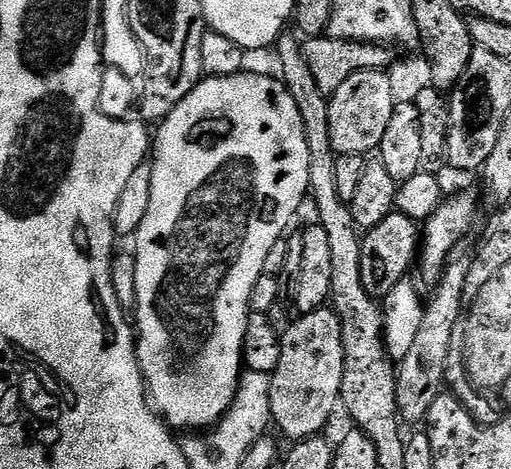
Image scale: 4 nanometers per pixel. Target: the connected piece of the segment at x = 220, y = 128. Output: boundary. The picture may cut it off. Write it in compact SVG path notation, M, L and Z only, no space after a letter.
M242 71L230 77L205 77L156 126L157 133L155 129L155 144L151 149L151 201L147 215L135 234L135 316L138 321L138 325L135 325L135 357L141 363L143 385L153 408L174 431L208 430L232 407L243 376L251 291L264 274L267 251L271 251L271 247L275 247L275 243L286 236L285 228L292 223L293 216L300 211L301 204L307 201L309 193L309 152L303 115L299 115L299 107L295 107L295 99L291 99L291 91L287 91L284 81L276 76L260 77L257 73L249 72Z

